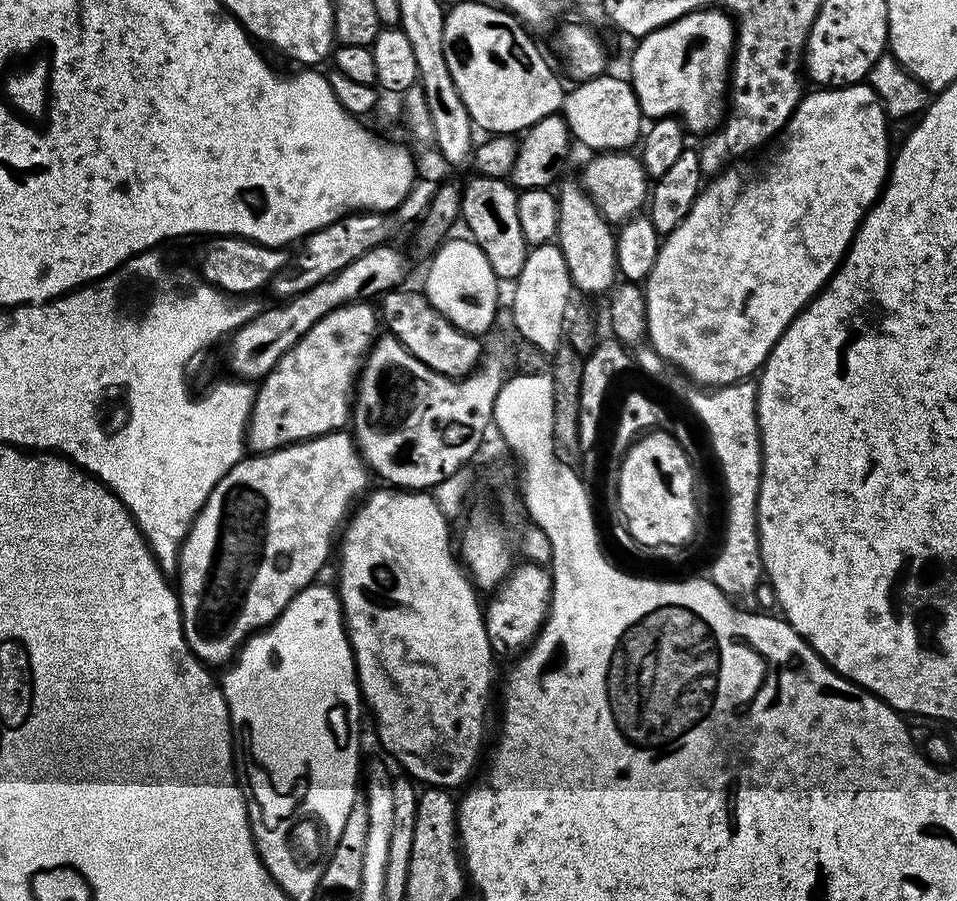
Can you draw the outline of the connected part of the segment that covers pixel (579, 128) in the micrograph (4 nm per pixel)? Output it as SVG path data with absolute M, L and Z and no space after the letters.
M605 74L569 87L564 93L562 109L564 121L577 145L593 148L593 153L623 152L631 149L641 139L642 113L636 92L627 79Z

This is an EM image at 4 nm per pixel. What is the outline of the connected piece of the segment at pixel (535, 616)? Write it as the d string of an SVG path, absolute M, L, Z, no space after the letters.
M531 562L517 563L508 573L499 588L491 593L492 601L487 601L483 609L484 625L493 653L503 658L507 652L520 654L536 639L540 628L548 618L548 608L552 604L552 573L545 565Z

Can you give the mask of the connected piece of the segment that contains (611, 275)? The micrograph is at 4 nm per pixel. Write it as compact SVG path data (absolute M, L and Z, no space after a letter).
M579 179L566 180L559 185L559 188L561 188L560 194L558 192L558 216L560 218L569 216L572 220L584 220L589 216L588 224L566 224L564 222L559 225L558 243L568 263L568 269L572 275L572 283L577 293L607 293L618 280L616 237L613 225L601 218L600 211L593 206L592 199L585 192L584 185Z

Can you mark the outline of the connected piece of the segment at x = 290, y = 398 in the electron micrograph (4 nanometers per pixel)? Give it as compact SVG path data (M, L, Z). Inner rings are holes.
M345 302L338 308L331 308L328 313L294 345L269 372L259 381L256 388L256 401L252 403L252 417L248 419L246 444L253 453L273 452L288 444L297 444L327 432L343 429L349 423L354 407L354 385L358 373L377 339L376 316L378 312L368 302Z

